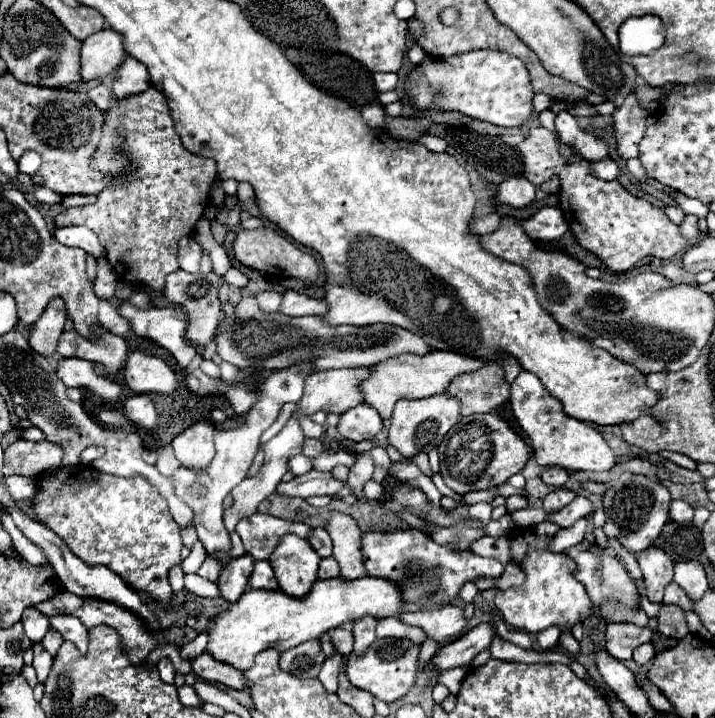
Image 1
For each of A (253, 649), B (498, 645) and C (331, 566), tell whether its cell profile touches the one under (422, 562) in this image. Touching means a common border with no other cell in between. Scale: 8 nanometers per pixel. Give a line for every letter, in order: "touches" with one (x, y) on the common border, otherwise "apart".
A: touches (392, 581)
B: apart
C: apart

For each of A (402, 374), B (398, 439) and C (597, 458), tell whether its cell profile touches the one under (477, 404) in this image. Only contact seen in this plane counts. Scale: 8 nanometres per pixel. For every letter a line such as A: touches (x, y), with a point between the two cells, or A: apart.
A: touches (464, 372)
B: touches (456, 401)
C: touches (510, 393)

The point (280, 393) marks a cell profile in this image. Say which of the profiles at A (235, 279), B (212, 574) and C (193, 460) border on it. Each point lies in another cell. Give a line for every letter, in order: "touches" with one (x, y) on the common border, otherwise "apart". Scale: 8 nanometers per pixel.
A: apart
B: touches (216, 559)
C: touches (211, 461)

